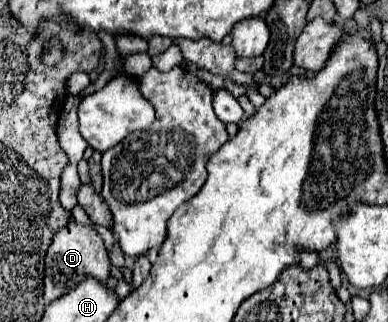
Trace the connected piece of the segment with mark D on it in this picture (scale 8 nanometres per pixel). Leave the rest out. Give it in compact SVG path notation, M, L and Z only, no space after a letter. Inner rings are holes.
M70 223L54 235L54 241L46 253L44 299L50 303L50 301L70 293L70 289L78 287L78 283L82 283L82 279L86 279L86 277L96 277L98 281L106 283L110 277L110 269L112 269L112 261L108 257L102 237L90 227Z

